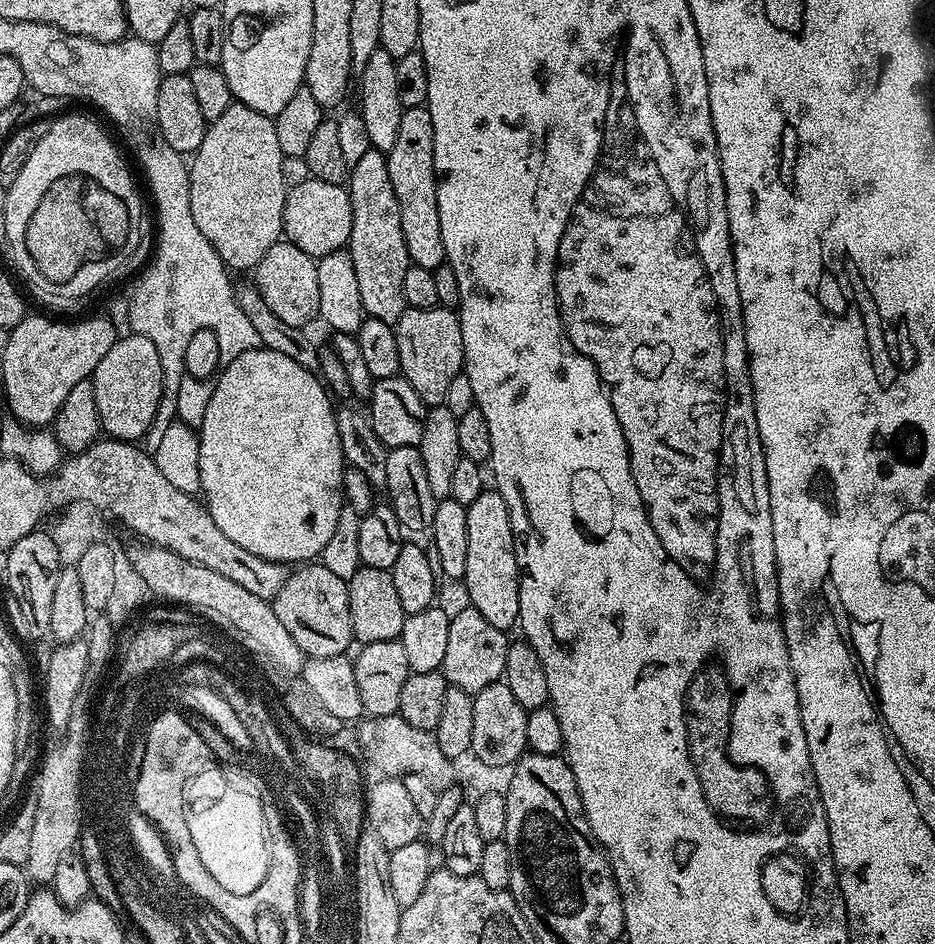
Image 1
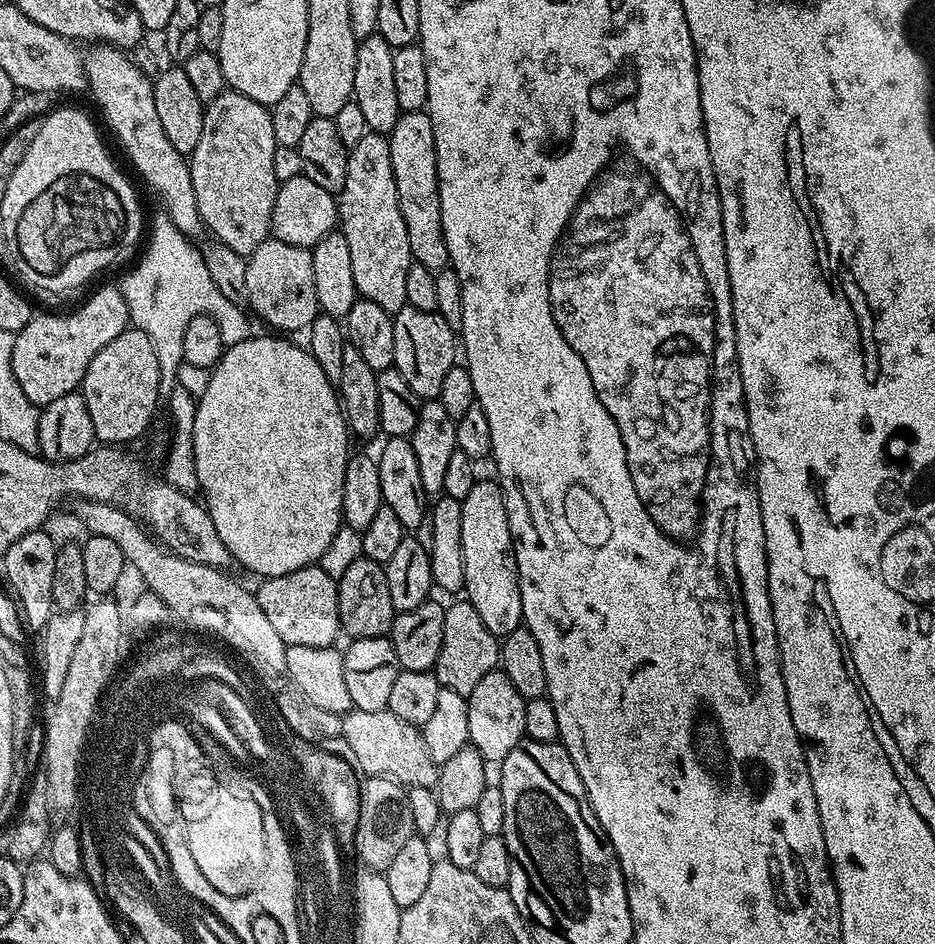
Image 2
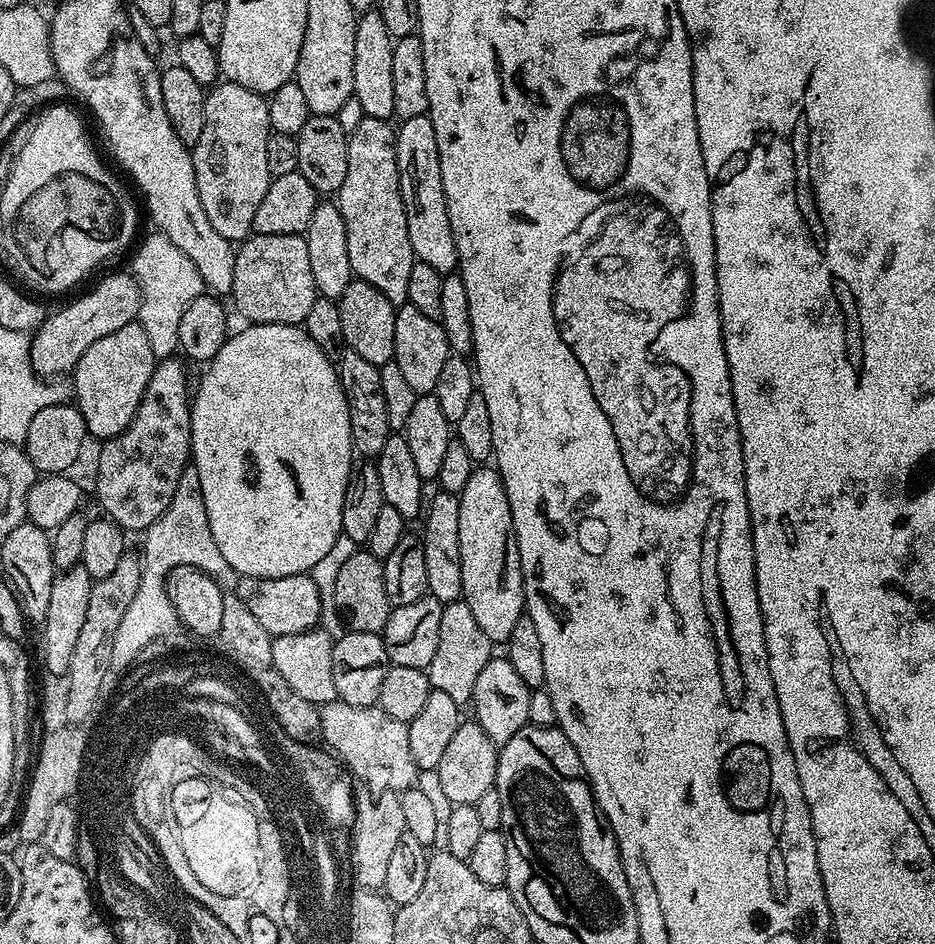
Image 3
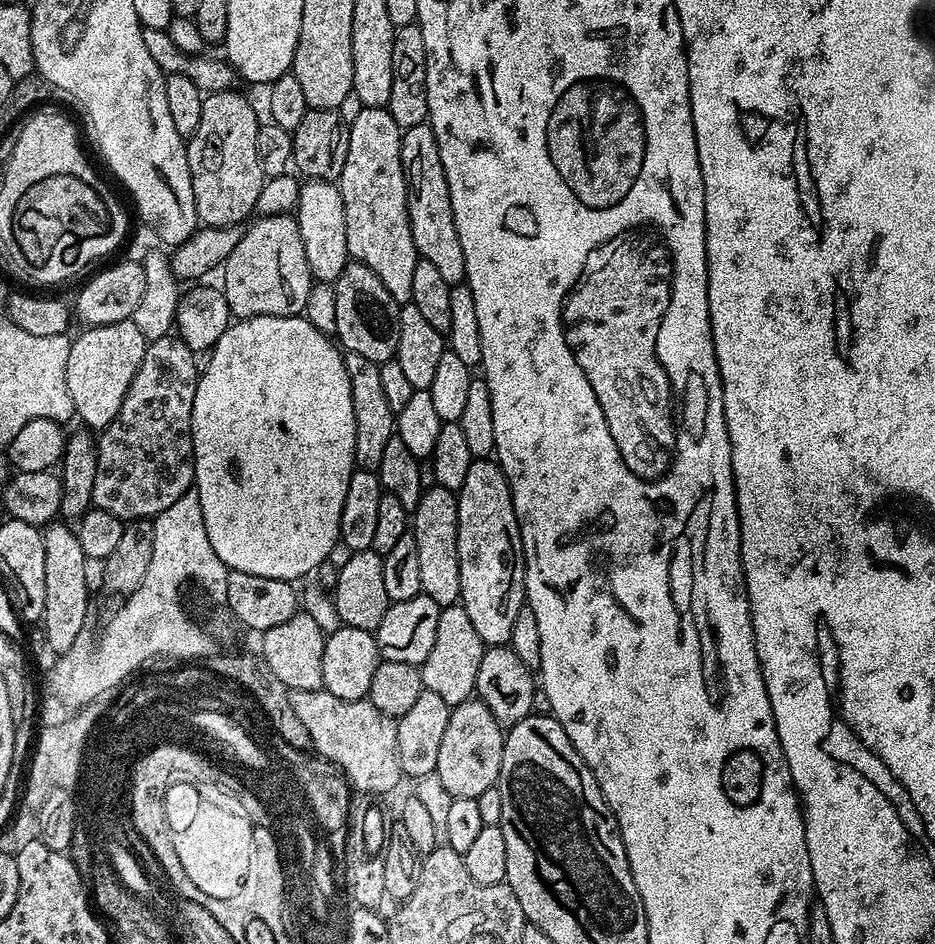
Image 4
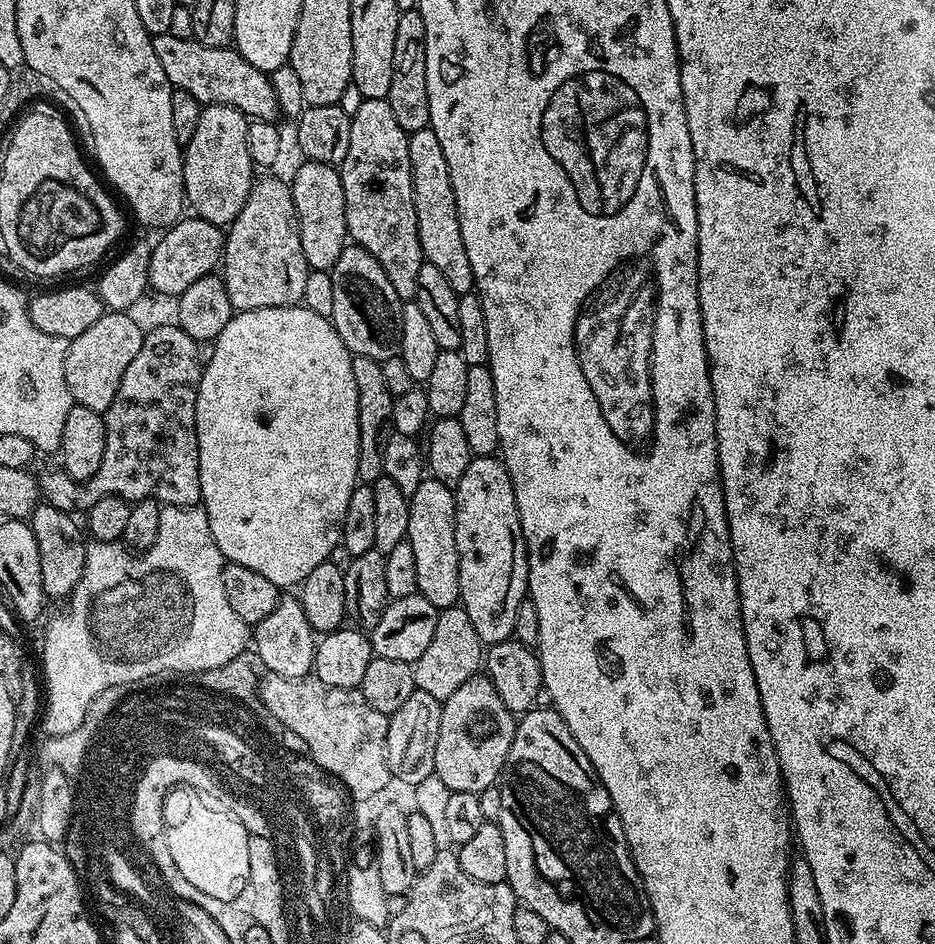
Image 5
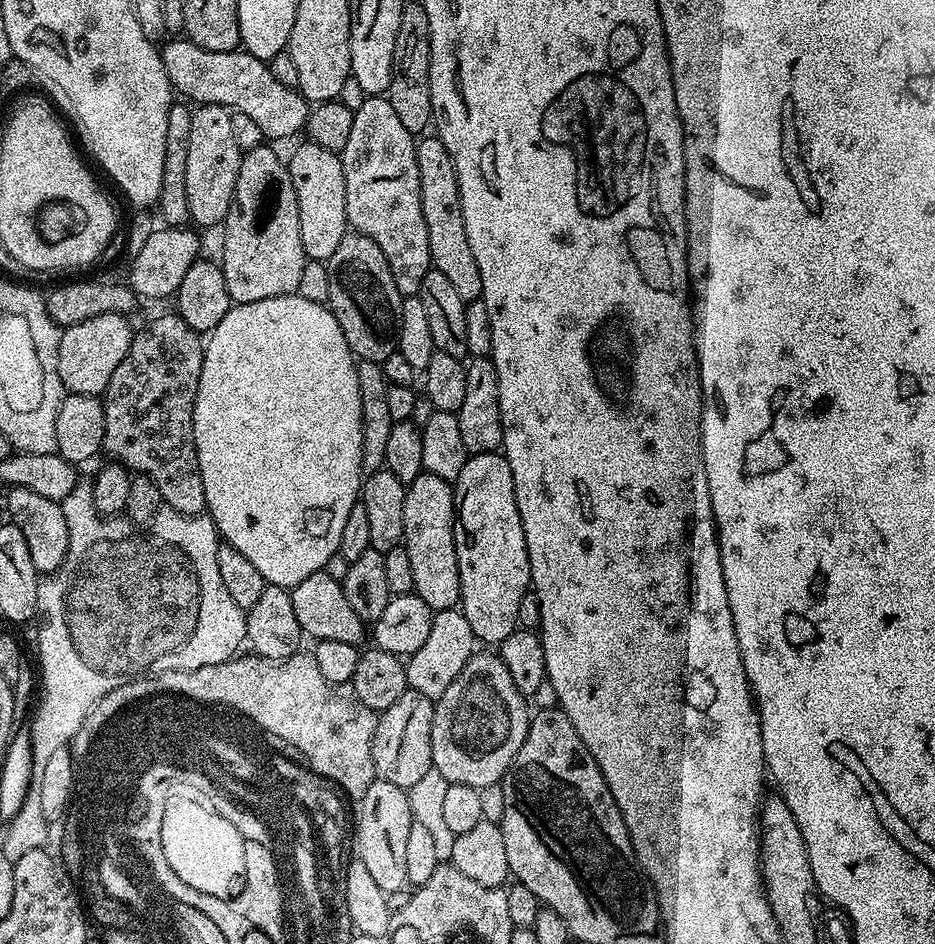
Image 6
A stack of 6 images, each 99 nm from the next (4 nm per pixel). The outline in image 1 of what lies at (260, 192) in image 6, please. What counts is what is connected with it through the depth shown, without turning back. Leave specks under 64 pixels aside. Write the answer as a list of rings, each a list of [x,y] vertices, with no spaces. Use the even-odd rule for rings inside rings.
[[[281,242],[270,246],[262,262],[254,269],[254,283],[260,296],[266,298],[266,306],[286,322],[286,326],[304,328],[320,314],[318,302],[318,270],[316,260],[310,254],[303,253],[296,245]]]

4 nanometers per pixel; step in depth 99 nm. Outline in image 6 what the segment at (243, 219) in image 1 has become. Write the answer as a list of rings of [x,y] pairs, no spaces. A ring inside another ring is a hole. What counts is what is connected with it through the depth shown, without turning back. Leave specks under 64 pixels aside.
[[[206,104],[192,112],[192,129],[188,139],[188,157],[186,158],[186,194],[188,195],[188,215],[191,223],[208,228],[211,224],[219,225],[227,217],[234,203],[236,176],[240,172],[242,149],[234,138],[232,125],[233,113],[218,104]]]

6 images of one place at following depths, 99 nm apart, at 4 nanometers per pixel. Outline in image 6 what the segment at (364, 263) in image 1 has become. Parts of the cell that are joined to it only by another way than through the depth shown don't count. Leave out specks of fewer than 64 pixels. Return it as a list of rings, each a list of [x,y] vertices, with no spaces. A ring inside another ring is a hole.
[[[383,95],[368,96],[359,109],[353,111],[350,138],[342,153],[344,166],[344,197],[348,211],[347,223],[352,224],[361,236],[368,236],[380,247],[388,259],[388,267],[396,279],[396,288],[401,297],[415,296],[420,291],[422,278],[430,270],[428,231],[420,205],[420,175],[416,165],[416,144],[413,133],[398,122],[394,106]]]

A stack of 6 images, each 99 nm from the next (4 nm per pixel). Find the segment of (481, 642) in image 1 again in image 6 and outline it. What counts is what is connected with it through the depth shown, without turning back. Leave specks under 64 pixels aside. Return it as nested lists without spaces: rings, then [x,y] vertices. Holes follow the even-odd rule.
[[[447,608],[435,613],[430,626],[430,635],[426,642],[418,646],[413,656],[406,660],[406,678],[411,691],[433,702],[439,700],[442,694],[446,694],[446,686],[462,674],[462,666],[474,655],[474,637],[470,630],[470,622],[466,622],[463,611],[456,608]]]

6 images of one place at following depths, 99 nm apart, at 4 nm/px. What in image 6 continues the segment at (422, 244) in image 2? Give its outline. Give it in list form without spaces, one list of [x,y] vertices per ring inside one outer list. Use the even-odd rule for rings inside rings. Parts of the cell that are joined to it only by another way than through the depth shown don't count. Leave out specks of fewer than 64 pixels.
[[[438,138],[416,144],[416,165],[420,175],[420,205],[428,231],[428,251],[435,271],[446,274],[450,286],[458,290],[458,298],[466,302],[481,299],[480,271],[466,234],[464,216],[460,213],[460,187],[452,155]]]

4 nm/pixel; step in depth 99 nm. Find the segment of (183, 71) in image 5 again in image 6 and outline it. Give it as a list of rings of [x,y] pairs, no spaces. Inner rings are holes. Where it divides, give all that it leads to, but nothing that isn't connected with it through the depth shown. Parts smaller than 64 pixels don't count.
[[[172,38],[162,48],[164,69],[168,82],[177,93],[197,105],[218,104],[229,110],[252,118],[265,137],[280,140],[292,136],[308,123],[309,101],[296,88],[288,88],[274,78],[271,67],[265,61],[251,56],[247,50],[235,52],[208,52],[187,38]]]

